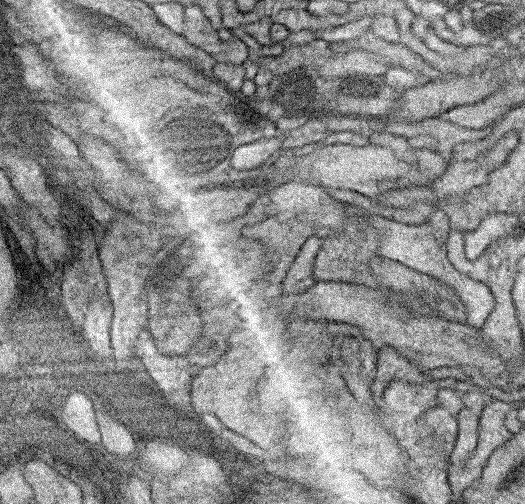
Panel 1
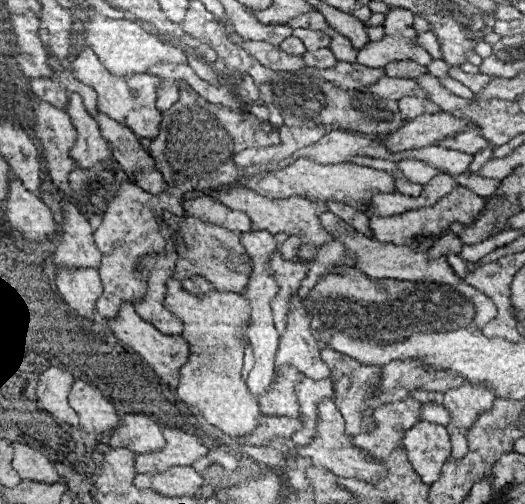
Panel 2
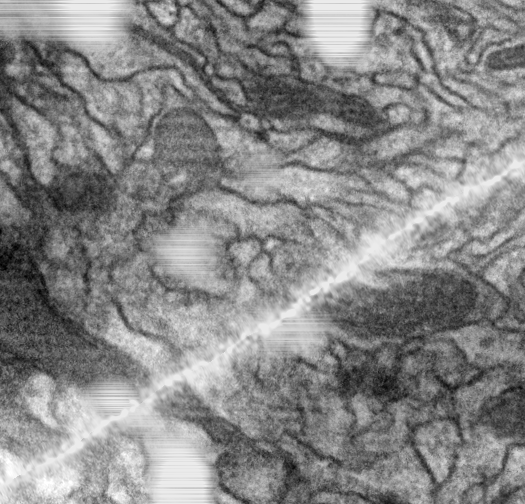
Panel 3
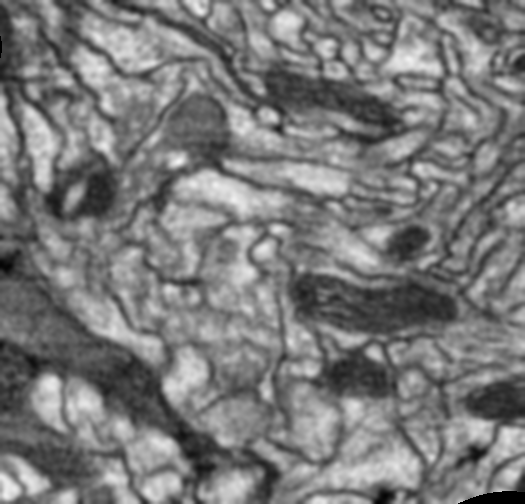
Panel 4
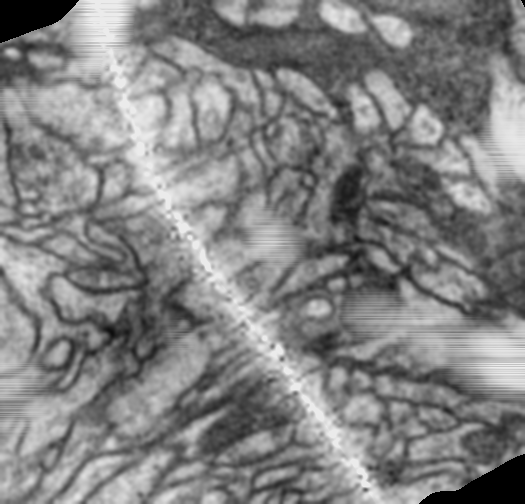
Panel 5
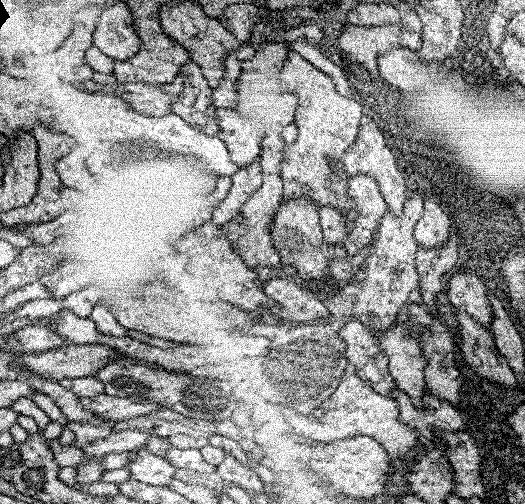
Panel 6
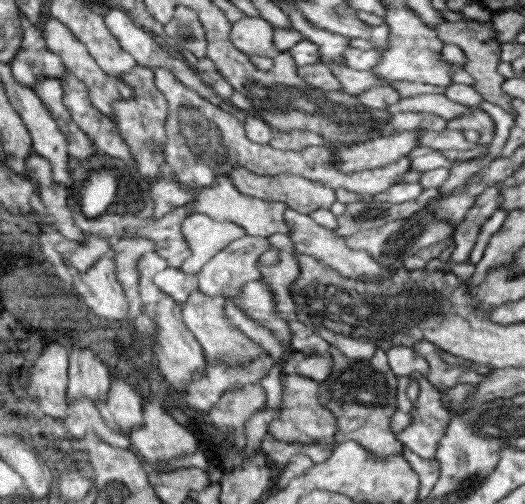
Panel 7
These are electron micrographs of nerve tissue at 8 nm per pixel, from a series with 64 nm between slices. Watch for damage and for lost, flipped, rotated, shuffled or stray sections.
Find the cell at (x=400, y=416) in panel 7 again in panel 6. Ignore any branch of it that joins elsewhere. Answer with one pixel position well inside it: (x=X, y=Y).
(x=100, y=63)

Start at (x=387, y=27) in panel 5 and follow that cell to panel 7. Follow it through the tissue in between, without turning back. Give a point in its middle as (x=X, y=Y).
(x=49, y=382)

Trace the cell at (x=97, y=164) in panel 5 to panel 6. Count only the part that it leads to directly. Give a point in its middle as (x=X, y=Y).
(x=152, y=99)

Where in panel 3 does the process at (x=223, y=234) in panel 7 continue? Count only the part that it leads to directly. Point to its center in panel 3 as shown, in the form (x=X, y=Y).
(x=198, y=225)

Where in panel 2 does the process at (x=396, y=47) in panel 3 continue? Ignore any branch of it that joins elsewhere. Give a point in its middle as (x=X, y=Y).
(x=400, y=43)

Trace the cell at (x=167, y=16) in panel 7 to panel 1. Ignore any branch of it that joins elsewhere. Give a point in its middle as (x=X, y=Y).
(x=172, y=14)

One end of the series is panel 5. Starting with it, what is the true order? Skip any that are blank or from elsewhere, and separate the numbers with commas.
5, 1, 6, 2, 3, 4, 7

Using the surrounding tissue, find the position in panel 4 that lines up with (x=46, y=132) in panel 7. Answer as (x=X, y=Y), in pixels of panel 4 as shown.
(x=39, y=138)

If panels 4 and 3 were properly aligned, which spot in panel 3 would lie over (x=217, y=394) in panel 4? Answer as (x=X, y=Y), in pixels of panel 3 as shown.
(x=241, y=384)

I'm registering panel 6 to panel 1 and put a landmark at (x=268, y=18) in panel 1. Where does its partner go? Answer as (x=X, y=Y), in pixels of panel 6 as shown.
(x=220, y=473)

